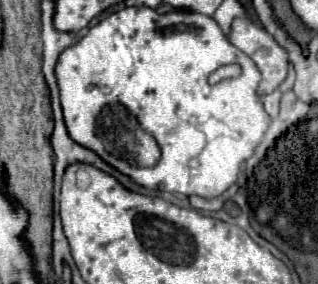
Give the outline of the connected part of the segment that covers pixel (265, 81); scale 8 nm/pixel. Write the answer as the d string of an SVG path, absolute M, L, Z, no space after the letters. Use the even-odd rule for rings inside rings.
M240 16L232 22L234 34L230 30L228 38L234 46L238 46L242 52L246 52L256 66L260 68L262 82L260 82L260 94L268 94L276 90L288 74L288 58L286 50L274 40L272 34L268 34L262 26L254 24L248 16Z

